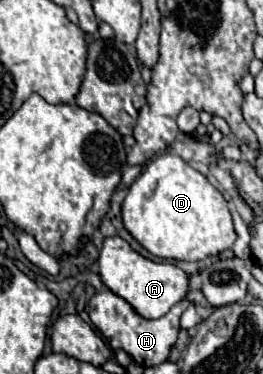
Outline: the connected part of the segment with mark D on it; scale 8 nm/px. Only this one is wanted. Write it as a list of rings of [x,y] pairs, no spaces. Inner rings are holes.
[[[172,153],[158,155],[144,165],[122,203],[122,221],[146,251],[162,259],[202,261],[230,249],[236,241],[232,215],[222,191]]]

